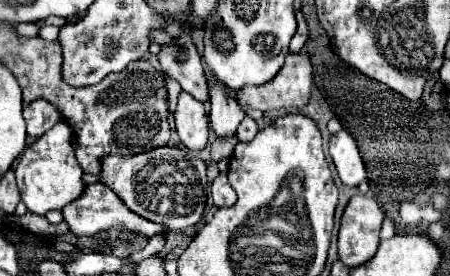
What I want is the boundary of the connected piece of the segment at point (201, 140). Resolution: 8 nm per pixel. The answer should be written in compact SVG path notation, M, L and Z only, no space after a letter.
M180 92L176 104L176 132L180 140L194 152L202 150L208 142L208 116L202 102L196 102L188 92Z

